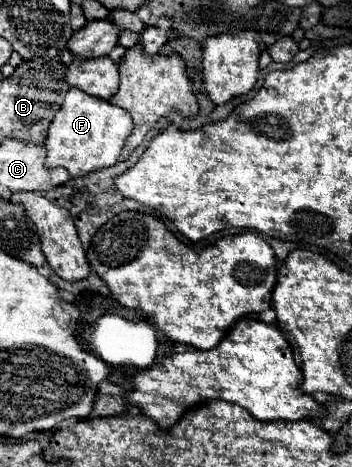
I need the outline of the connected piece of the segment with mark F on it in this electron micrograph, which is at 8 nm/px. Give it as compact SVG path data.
M70 88L66 92L66 98L56 112L48 136L46 136L46 166L56 168L62 166L70 172L70 176L82 176L88 172L94 172L104 166L112 166L118 162L120 150L126 142L126 138L132 132L132 116L128 110L102 100L92 98L90 94L82 92L80 88Z

